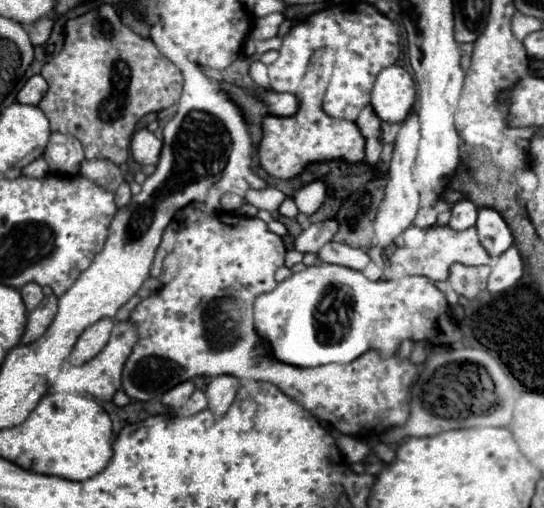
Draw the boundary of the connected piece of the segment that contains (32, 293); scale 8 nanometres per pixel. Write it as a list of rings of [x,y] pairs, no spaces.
[[[28,283],[28,285],[24,285],[24,287],[20,289],[20,295],[22,295],[22,301],[24,301],[28,313],[34,311],[34,309],[38,307],[38,303],[44,299],[42,289],[40,289],[36,283]]]

